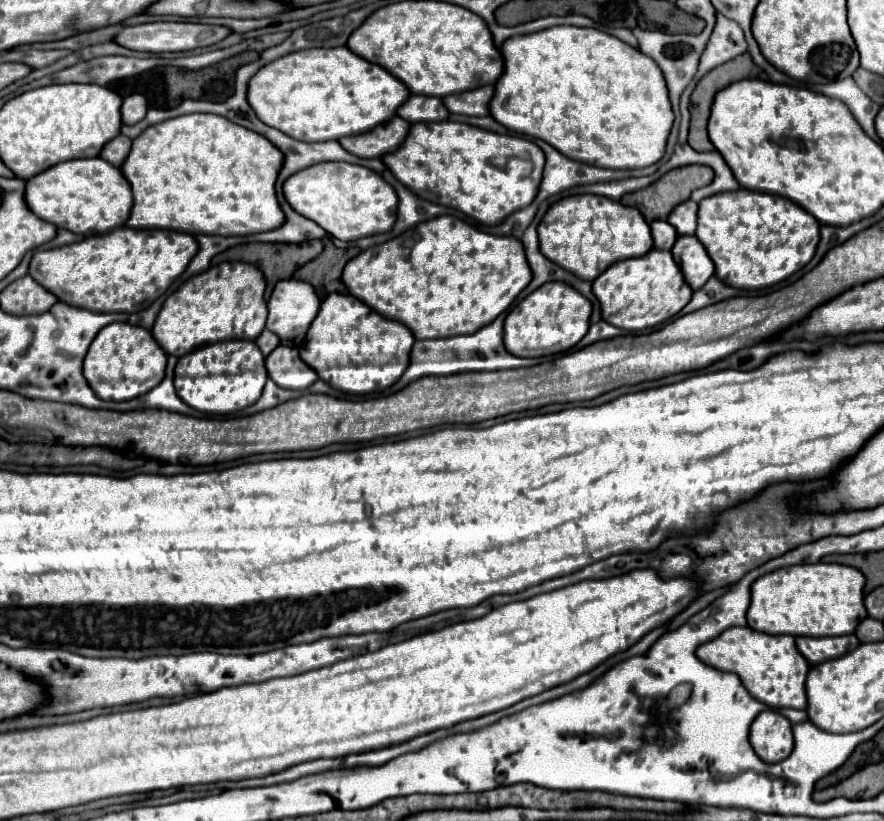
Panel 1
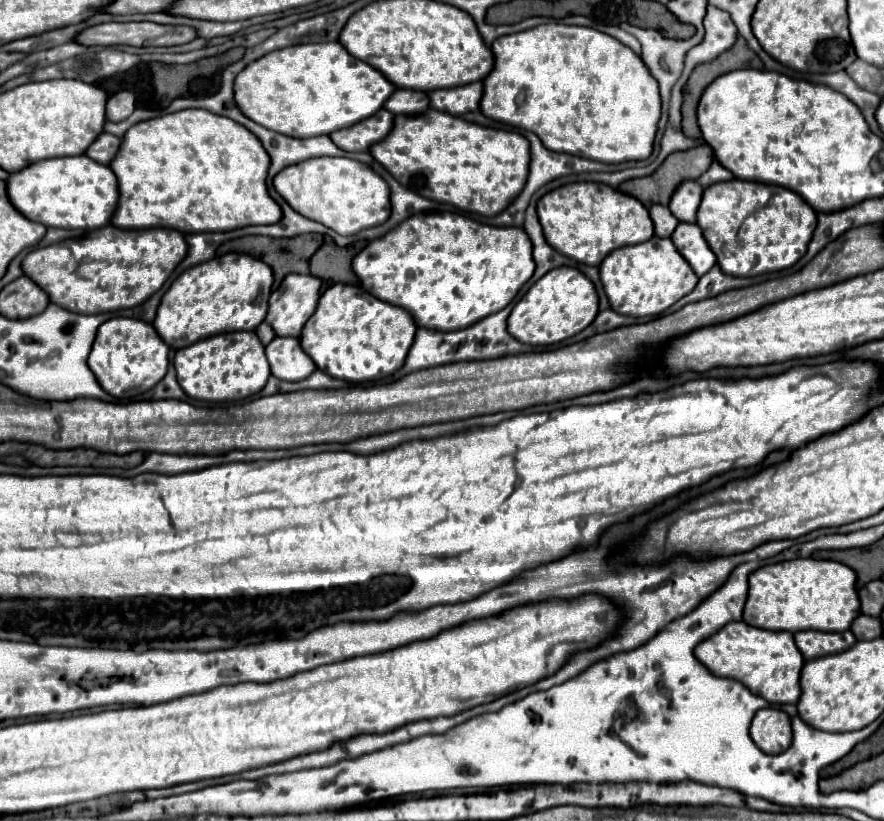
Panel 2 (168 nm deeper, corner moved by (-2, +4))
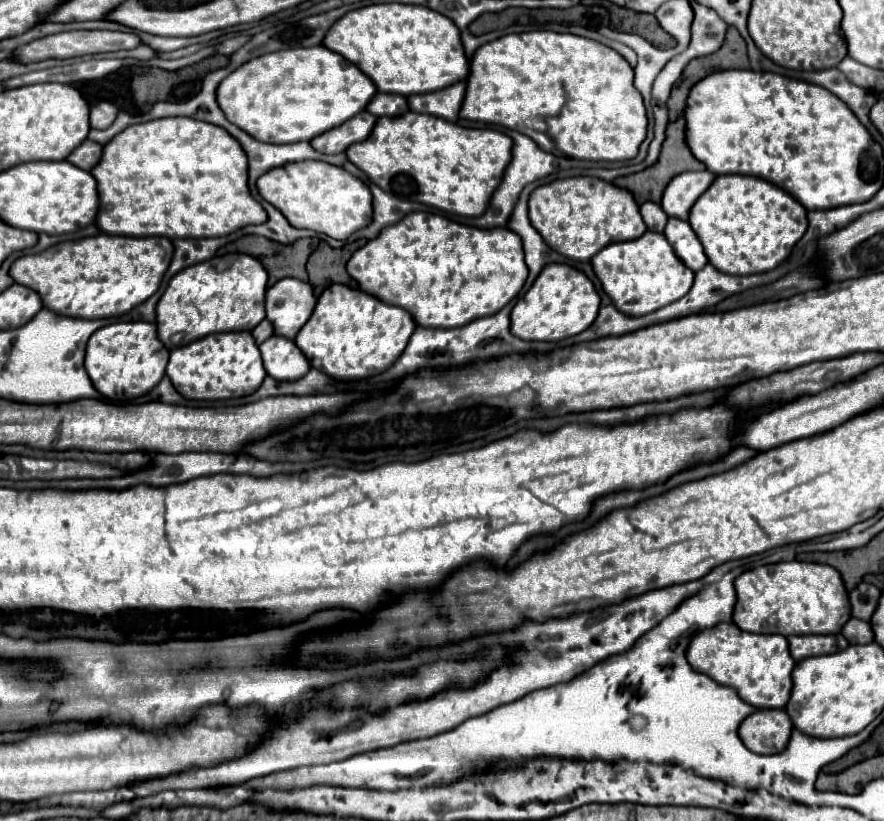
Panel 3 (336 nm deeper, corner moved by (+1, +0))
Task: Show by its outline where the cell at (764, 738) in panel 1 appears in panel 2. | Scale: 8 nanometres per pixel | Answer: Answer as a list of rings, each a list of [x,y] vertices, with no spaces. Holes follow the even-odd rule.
[[[763,708],[751,722],[751,738],[765,754],[779,754],[791,746],[791,720],[777,708]]]

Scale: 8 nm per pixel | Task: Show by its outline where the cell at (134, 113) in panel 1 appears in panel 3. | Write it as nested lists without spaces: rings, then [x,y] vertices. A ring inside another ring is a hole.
[[[98,102],[90,108],[90,126],[98,128],[98,130],[104,130],[114,122],[116,114],[118,114],[118,108],[114,104]]]

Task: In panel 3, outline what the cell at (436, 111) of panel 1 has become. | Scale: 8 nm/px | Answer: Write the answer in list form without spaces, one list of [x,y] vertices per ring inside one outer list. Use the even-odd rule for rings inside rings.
[[[376,94],[370,102],[368,102],[368,112],[372,112],[374,116],[400,116],[404,112],[408,112],[408,102],[404,96],[400,94]]]

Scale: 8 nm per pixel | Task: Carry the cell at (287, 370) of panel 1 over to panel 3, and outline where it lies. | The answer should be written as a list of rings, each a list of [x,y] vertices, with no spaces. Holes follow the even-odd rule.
[[[270,336],[264,344],[260,344],[264,368],[268,376],[276,380],[296,380],[310,370],[306,356],[284,336]]]

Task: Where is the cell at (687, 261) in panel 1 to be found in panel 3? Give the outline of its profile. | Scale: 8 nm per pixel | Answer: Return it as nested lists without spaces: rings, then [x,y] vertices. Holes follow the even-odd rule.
[[[668,220],[666,228],[664,228],[664,236],[670,242],[670,246],[674,248],[676,256],[694,272],[698,272],[700,268],[704,268],[708,264],[706,254],[702,250],[702,244],[696,236],[696,232],[692,230],[692,226],[686,220]]]

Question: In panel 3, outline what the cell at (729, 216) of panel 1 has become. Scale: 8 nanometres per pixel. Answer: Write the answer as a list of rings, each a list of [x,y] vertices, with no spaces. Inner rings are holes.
[[[742,174],[718,176],[692,206],[688,222],[698,234],[708,262],[734,276],[776,268],[808,228],[806,208],[798,200],[762,178]]]

